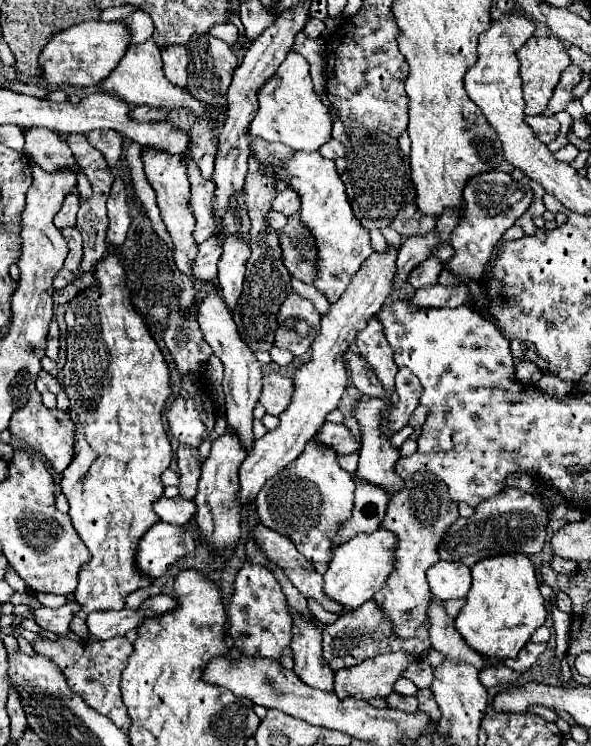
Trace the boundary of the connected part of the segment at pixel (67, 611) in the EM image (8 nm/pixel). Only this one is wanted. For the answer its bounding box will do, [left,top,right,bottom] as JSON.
[32,602,80,636]

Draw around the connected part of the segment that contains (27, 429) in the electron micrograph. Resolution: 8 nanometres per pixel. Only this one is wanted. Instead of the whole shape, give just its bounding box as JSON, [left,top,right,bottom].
[10,390,76,474]

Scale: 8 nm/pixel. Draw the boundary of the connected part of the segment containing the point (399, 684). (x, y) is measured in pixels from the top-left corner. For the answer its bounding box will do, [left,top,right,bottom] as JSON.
[394,678,416,696]

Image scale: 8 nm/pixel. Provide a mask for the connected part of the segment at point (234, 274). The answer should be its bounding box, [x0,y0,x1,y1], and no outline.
[218,234,250,310]

